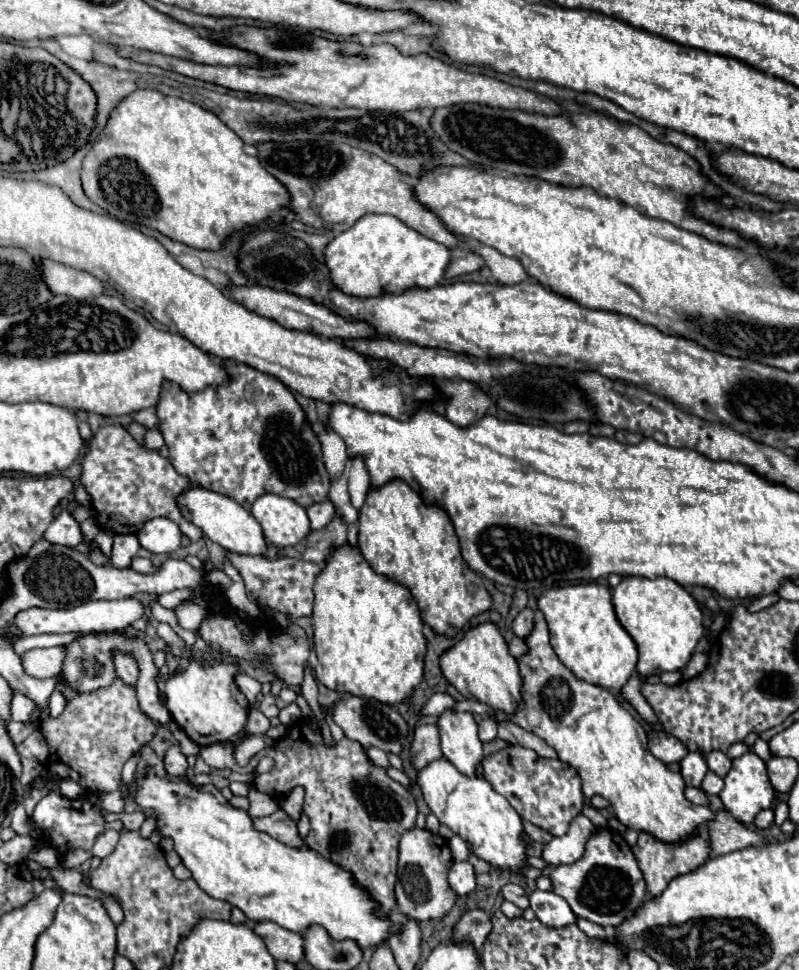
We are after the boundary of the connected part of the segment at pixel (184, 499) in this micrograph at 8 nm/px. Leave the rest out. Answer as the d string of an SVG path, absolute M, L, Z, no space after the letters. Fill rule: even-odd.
M190 489L178 499L178 507L188 521L198 525L210 541L222 545L226 551L238 555L266 555L268 543L260 523L234 499L208 489Z

